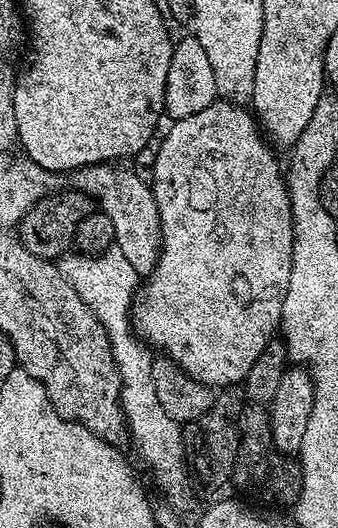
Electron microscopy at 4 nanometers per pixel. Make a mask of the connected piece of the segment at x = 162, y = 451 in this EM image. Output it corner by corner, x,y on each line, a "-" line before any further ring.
112,248
100,254
81,254
71,252
62,259
61,269
67,275
67,279
73,284
77,296
89,304
89,308
97,320
105,328
109,336
109,344
113,348
113,358
119,365
119,375
121,376
121,396
119,403
123,409
123,418
127,421
127,433
129,442
135,445
137,453
143,457
145,465
151,469
151,474
155,477
155,482
167,494
187,494
191,490
192,475
189,473
187,459
185,457
185,447
183,444
183,432
180,423
174,422
161,408
161,403
157,401
157,391
153,385
153,354
150,349
137,337
131,328
131,304
141,285
141,275
135,271
133,264
125,260
118,248

